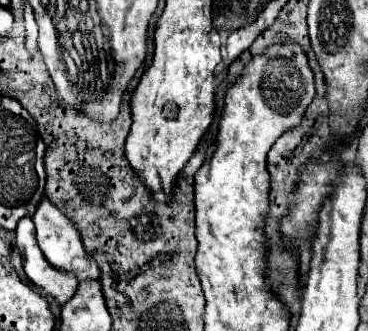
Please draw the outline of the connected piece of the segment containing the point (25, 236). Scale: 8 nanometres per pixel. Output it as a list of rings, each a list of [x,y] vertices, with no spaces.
[[[24,217],[18,221],[16,243],[22,253],[24,271],[26,271],[28,279],[36,287],[40,287],[42,293],[54,297],[60,305],[64,301],[68,301],[68,297],[72,297],[72,293],[76,293],[76,285],[78,285],[76,275],[56,269],[44,259],[44,253],[40,251],[38,243],[36,243],[36,231],[34,231],[32,217]]]

